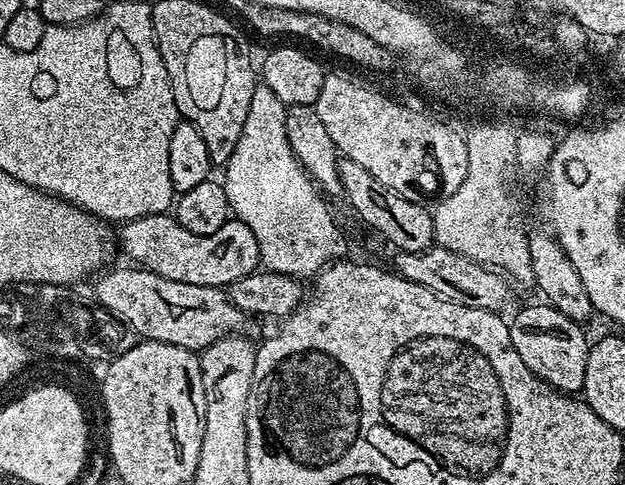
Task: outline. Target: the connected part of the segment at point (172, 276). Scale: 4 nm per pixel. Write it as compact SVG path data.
M169 213L130 219L122 227L125 228L119 231L120 250L122 247L134 259L132 262L138 268L155 273L159 277L167 277L167 281L187 281L187 285L207 285L225 289L230 283L239 281L250 275L252 271L258 270L261 261L261 250L255 233L246 223L236 217L230 218L228 223L224 223L210 235L191 233Z

